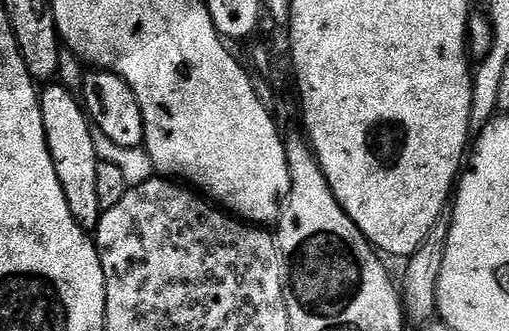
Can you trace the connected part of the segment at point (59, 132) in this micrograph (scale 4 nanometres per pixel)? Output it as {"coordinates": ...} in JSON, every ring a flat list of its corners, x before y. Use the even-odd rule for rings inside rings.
{"coordinates":[[48,83,40,93,42,127,46,131,46,143,54,171,58,171,58,183,62,183,62,195,70,203,70,215,85,231,95,230,102,212,98,203,96,176,100,156,94,151,93,124,84,112,81,98,73,90,59,83]]}

